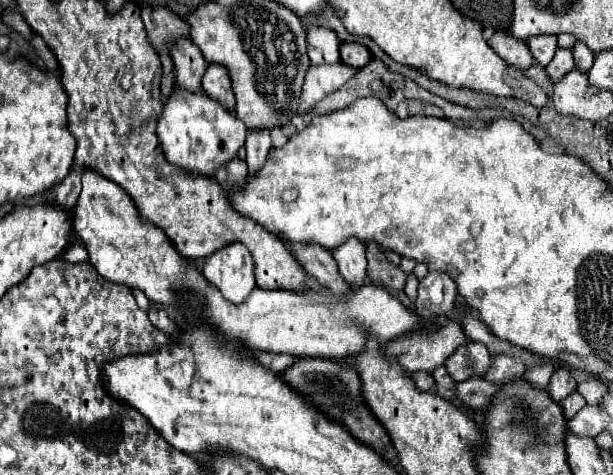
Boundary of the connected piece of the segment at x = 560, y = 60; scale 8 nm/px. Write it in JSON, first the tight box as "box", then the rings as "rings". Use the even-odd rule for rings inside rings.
{"box":[545,49,575,83],"rings":[[[557,49],[555,57],[551,59],[551,63],[545,67],[547,75],[557,83],[565,73],[575,69],[575,61],[573,61],[573,53],[571,49]]]}

